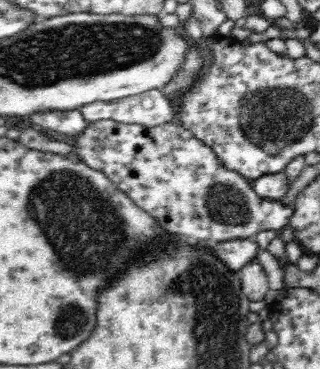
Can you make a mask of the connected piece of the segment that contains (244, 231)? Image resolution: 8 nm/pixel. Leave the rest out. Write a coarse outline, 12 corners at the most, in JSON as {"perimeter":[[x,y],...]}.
{"perimeter":[[114,119],[19,142],[76,151],[170,234],[192,242],[282,229],[175,119]]}

